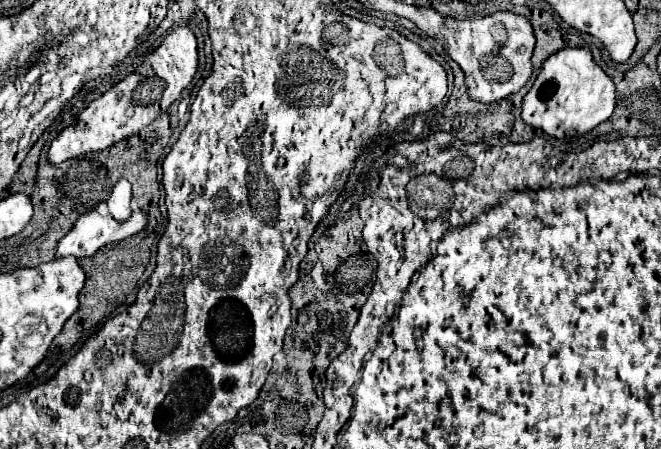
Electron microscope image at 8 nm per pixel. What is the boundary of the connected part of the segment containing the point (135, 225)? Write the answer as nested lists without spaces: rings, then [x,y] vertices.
[[[135,210],[127,222],[115,222],[109,214],[85,212],[77,218],[73,228],[57,242],[55,256],[75,256],[85,258],[93,256],[99,248],[111,242],[125,240],[137,232],[141,232],[147,224],[147,216],[141,210]]]

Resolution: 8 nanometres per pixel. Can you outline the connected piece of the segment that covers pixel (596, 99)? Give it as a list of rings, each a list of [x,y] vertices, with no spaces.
[[[565,48],[551,54],[541,72],[523,98],[523,120],[529,126],[541,128],[553,138],[569,139],[587,134],[601,122],[609,120],[615,110],[615,82],[605,70],[593,60],[589,48]]]

